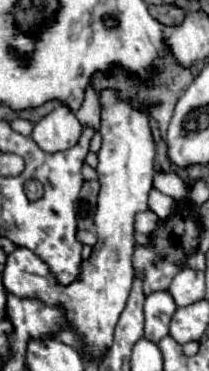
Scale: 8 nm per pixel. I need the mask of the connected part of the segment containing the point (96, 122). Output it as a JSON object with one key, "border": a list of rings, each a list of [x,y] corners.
{"border":[[[88,84],[86,94],[84,94],[84,102],[82,106],[76,110],[76,118],[82,124],[90,124],[96,130],[100,128],[100,104],[98,104],[98,92],[94,90],[92,84]]]}

